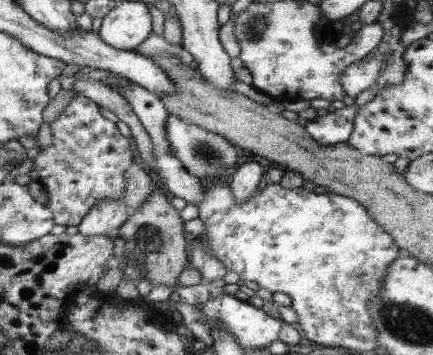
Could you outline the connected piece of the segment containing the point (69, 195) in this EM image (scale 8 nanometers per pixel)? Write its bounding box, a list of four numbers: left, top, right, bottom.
[33,96,134,225]

